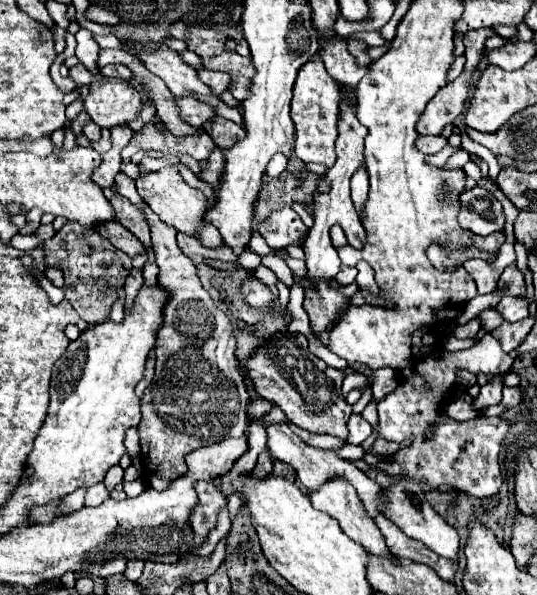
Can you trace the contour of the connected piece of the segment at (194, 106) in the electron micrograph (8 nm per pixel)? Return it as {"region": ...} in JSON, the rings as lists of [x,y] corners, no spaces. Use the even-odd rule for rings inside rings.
{"region":[[[173,96],[175,104],[179,106],[179,116],[185,124],[193,126],[193,128],[201,128],[203,122],[207,118],[213,118],[215,112],[205,104],[205,102],[199,102],[195,98],[187,98],[187,96]]]}

